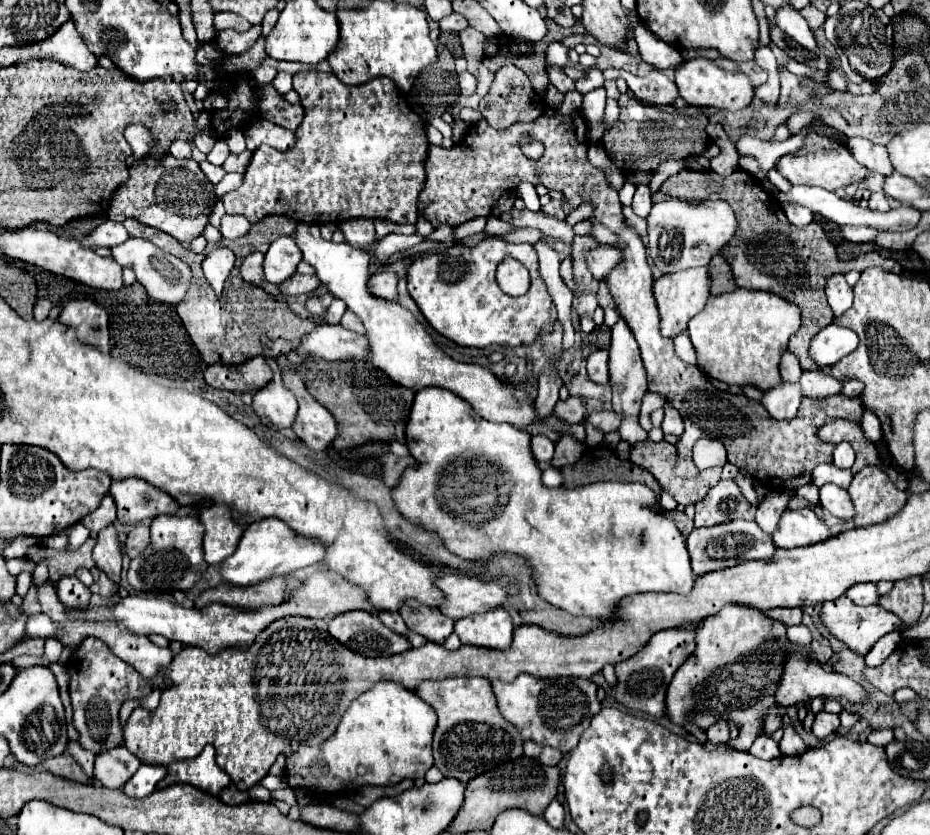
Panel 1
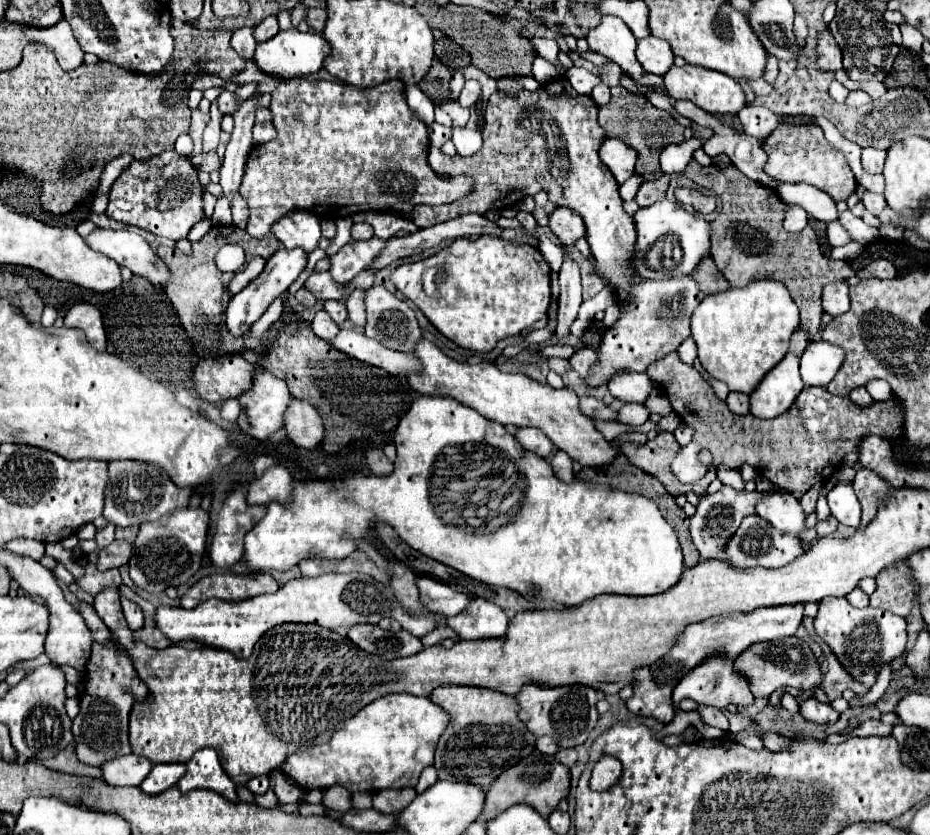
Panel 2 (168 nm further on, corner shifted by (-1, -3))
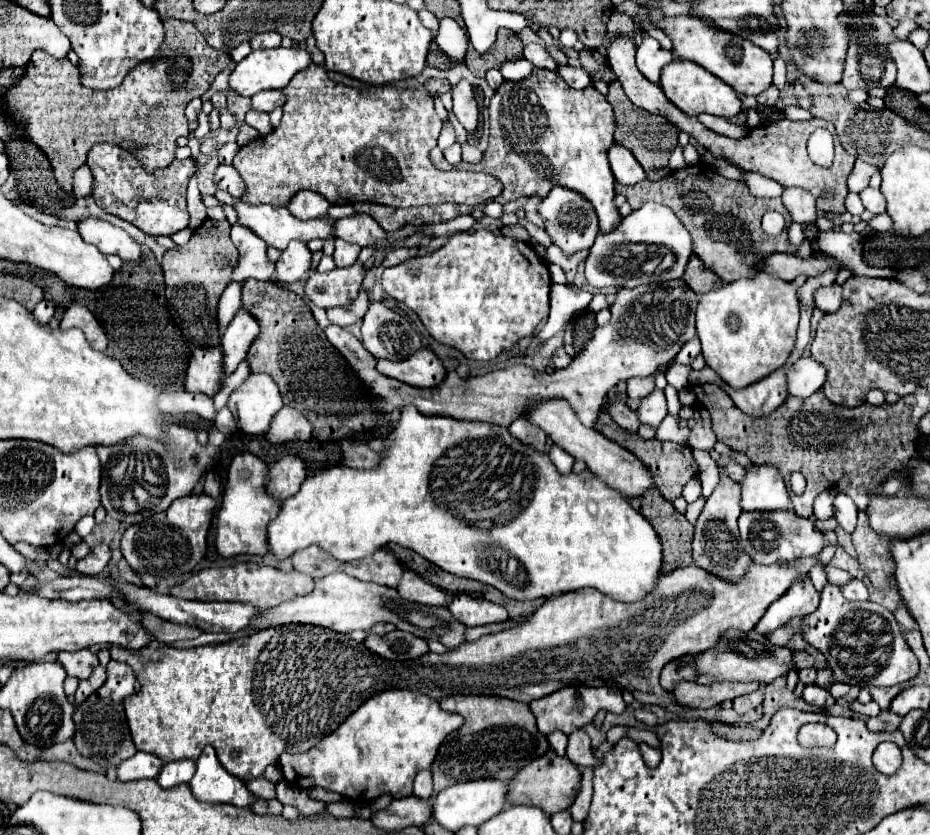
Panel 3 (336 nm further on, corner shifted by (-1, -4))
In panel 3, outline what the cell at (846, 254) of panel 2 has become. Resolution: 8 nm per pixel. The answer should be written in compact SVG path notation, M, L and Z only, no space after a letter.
M759 272L755 278L741 278L735 282L725 284L719 290L711 290L703 296L699 296L697 306L697 336L701 340L703 358L709 368L713 368L731 388L741 390L749 384L769 376L777 368L785 364L789 358L793 344L795 344L795 332L799 324L799 302L796 292L808 279L805 275L797 277L793 284L775 280L767 276L765 272Z

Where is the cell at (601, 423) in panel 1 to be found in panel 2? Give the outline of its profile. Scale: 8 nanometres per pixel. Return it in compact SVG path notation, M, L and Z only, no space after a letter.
M627 403L617 417L617 421L625 425L633 425L633 427L643 425L647 419L649 419L649 409L643 403Z

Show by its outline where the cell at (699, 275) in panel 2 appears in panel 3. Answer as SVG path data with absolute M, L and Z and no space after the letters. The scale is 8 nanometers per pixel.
M691 256L689 264L685 268L683 280L689 284L689 288L695 294L705 294L709 290L715 290L715 288L725 286L725 282L719 276L715 276L715 272L711 272L697 256Z

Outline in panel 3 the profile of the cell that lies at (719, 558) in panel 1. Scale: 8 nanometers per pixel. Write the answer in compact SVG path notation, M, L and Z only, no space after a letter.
M743 512L739 516L739 532L745 552L755 564L775 564L775 562L793 562L799 558L815 556L823 550L825 544L837 544L835 532L819 532L813 528L811 520L789 512Z

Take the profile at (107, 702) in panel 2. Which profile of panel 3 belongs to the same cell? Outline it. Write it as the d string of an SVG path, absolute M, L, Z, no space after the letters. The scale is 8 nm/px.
M111 660L107 664L107 682L95 694L91 694L81 706L77 706L73 714L73 722L75 722L73 740L81 756L91 758L101 768L111 768L137 752L123 718L123 700L135 694L137 690L139 690L139 682L135 680L135 674L131 672L131 668L123 662Z

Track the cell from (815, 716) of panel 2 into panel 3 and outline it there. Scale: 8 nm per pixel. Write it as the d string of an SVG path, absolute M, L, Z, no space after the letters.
M817 684L805 686L803 700L807 704L811 704L811 706L817 706L817 708L831 708L835 704L835 698L829 694L829 690L827 688L821 688Z

